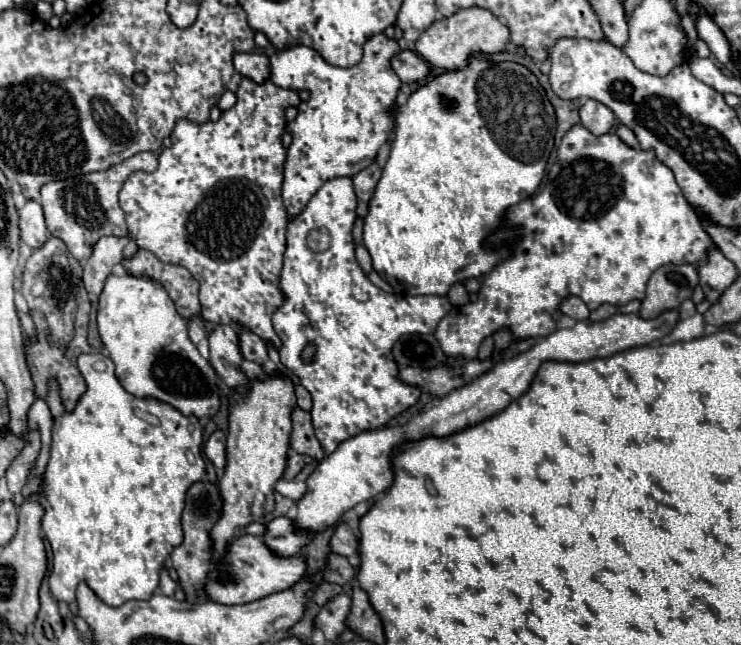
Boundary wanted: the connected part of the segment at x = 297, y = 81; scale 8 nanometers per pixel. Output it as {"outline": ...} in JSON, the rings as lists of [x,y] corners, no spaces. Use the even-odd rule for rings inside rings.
{"outline":[[[377,34],[365,42],[363,60],[349,68],[328,64],[309,46],[293,46],[269,58],[269,78],[273,84],[307,90],[311,94],[307,102],[301,102],[297,118],[287,122],[285,128],[293,138],[283,166],[281,190],[289,218],[303,210],[309,198],[323,186],[323,178],[355,176],[375,160],[381,144],[387,142],[387,136],[393,130],[391,108],[401,86],[401,80],[389,66],[389,60],[397,50],[397,40]]]}

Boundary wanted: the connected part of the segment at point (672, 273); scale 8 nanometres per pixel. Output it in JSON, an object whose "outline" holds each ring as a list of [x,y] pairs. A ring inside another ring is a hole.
{"outline":[[[667,264],[653,272],[647,284],[647,296],[641,302],[643,318],[657,318],[663,310],[677,310],[685,298],[691,298],[699,276],[693,264]]]}

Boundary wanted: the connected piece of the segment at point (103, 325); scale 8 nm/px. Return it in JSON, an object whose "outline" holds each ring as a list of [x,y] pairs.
{"outline":[[[109,274],[105,280],[105,288],[99,296],[99,306],[97,306],[97,326],[99,334],[103,340],[103,346],[109,352],[109,358],[115,364],[115,376],[121,382],[121,386],[137,396],[137,398],[157,398],[173,408],[177,408],[185,416],[197,416],[197,418],[213,418],[219,410],[219,376],[213,370],[213,366],[201,358],[199,350],[195,344],[189,340],[187,334],[187,322],[185,318],[177,312],[173,300],[165,292],[165,288],[155,286],[153,282],[133,276],[133,274],[123,274],[115,276]]]}

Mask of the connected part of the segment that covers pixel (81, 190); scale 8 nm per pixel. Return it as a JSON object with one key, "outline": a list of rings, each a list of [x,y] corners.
{"outline":[[[139,152],[133,158],[123,160],[121,164],[111,166],[103,172],[91,172],[91,174],[81,174],[75,178],[43,184],[39,202],[43,206],[49,232],[53,236],[61,238],[67,244],[71,256],[77,260],[89,258],[91,246],[101,236],[127,236],[127,224],[125,224],[123,210],[119,208],[117,194],[131,172],[135,172],[135,170],[153,172],[155,168],[157,168],[157,154]]]}

